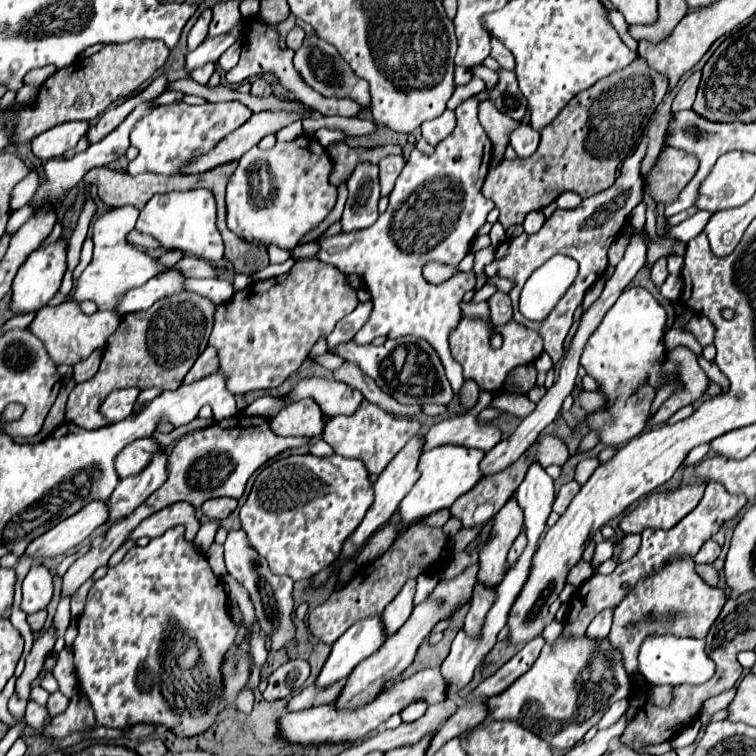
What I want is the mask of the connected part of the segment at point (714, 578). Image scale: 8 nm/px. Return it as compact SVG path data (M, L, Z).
M695 564L695 572L697 572L709 586L717 586L719 574L715 572L715 568L713 568L711 564Z

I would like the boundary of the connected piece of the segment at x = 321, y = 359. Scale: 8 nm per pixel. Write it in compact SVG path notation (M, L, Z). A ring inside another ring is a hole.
M327 352L322 355L313 357L309 353L308 359L321 366L325 366L325 368L329 368L329 370L337 370L337 368L341 368L341 364L345 364L345 360L343 360L341 356L336 356Z

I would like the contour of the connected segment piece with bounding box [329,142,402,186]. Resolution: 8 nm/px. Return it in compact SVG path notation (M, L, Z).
M335 144L329 148L331 150L331 160L333 160L333 174L331 174L331 182L335 186L339 186L343 180L349 178L349 174L353 172L357 162L363 160L371 160L371 162L379 162L383 156L402 155L402 148L397 144L395 146L379 146L379 148L349 148L347 144Z

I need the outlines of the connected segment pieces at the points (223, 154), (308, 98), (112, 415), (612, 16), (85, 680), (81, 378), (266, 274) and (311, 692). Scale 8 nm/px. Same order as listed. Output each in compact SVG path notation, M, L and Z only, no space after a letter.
M257 112L241 128L237 128L237 132L225 136L225 140L221 140L221 144L217 144L211 152L195 158L193 164L183 170L183 174L197 174L231 160L239 160L239 156L253 148L263 136L279 132L297 118L301 116L287 112Z
M253 16L253 18L249 18L249 20L245 22L245 28L243 28L241 58L239 58L237 66L231 68L231 70L225 74L225 80L227 80L229 84L241 84L243 80L247 80L247 78L251 78L251 76L261 76L261 74L273 74L273 76L277 76L279 84L285 88L285 92L287 92L291 98L295 98L295 100L299 100L299 102L311 106L313 110L319 110L319 112L325 114L325 116L335 116L335 114L339 114L339 116L355 116L355 114L359 112L359 106L357 106L353 100L349 100L349 98L331 98L331 100L329 100L329 98L325 98L325 96L313 92L313 88L309 88L309 86L301 80L301 74L293 68L293 50L279 46L277 24L269 24L269 22L265 22L265 20L257 18L257 16Z
M121 388L121 390L113 390L103 402L101 402L101 414L109 420L109 422L117 422L129 416L129 412L133 412L135 400L137 400L139 390L137 388Z
M607 10L607 14L610 23L617 30L623 42L627 44L629 48L631 48L631 52L637 52L637 48L639 48L639 42L637 42L637 40L633 40L633 38L631 38L627 32L629 25L626 23L623 15L617 10Z
M181 526L167 530L163 536L153 538L147 546L135 546L131 548L125 558L109 568L109 572L97 580L89 594L87 594L87 604L85 610L77 622L79 634L73 642L73 654L75 654L75 674L79 680L79 690L89 698L93 710L95 710L95 718L99 726L109 726L109 728L125 728L131 724L139 724L139 722L147 722L147 724L161 724L167 726L171 730L175 730L181 736L195 736L199 732L203 732L205 728L209 728L209 724L215 722L219 710L223 708L223 700L221 700L221 674L219 674L219 666L221 660L227 652L227 648L233 644L235 640L235 624L229 618L229 610L227 610L227 594L223 590L221 580L213 574L207 558L203 552L197 552L197 548L193 548L193 542L185 540L185 530Z
M95 350L87 360L83 362L77 362L73 368L75 368L75 374L73 374L73 380L75 382L85 382L89 378L95 376L95 372L99 370L99 362L101 362L101 352Z
M289 258L289 260L285 261L281 264L270 264L267 267L265 267L263 270L260 270L258 273L256 273L253 277L254 282L257 282L259 280L265 280L267 278L273 278L275 276L280 276L281 274L285 274L288 272L293 264L295 264L294 258Z
M341 680L341 682L337 682L337 684L329 686L329 688L317 688L317 686L309 686L309 688L305 688L303 692L295 694L295 696L293 696L293 698L287 702L285 710L287 710L287 712L299 712L299 710L311 708L311 706L333 704L333 700L339 696L339 692L341 692L343 684L345 684L345 680Z

